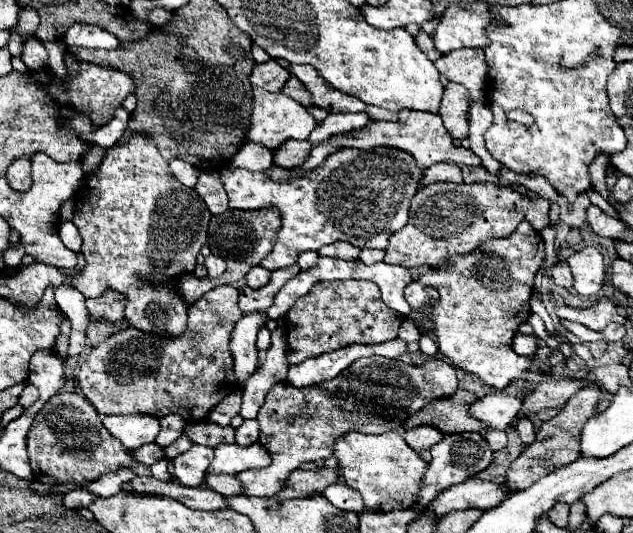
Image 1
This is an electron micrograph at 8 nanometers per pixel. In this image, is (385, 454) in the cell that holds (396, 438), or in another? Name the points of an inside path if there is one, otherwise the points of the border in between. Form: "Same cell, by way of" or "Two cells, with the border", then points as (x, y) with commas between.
Same cell, by way of (386, 445)

